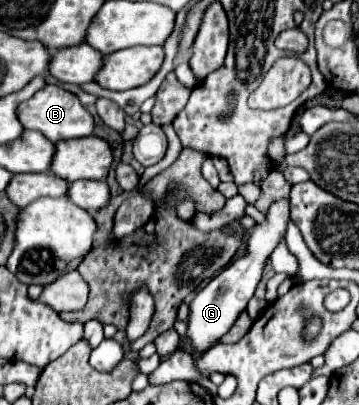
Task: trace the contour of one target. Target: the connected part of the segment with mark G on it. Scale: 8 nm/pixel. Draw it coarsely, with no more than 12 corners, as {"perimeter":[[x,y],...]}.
{"perimeter":[[288,198],[264,212],[246,254],[190,302],[186,336],[208,352],[234,326],[286,234]]}

